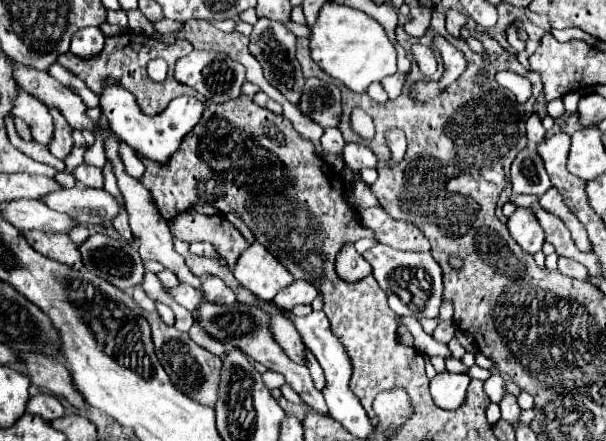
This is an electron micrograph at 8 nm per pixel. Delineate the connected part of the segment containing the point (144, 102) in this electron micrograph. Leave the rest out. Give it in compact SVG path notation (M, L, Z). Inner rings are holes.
M123 32L119 36L111 36L105 40L105 48L97 54L97 56L91 56L91 58L81 58L81 56L75 56L73 52L65 52L57 58L57 62L67 68L69 72L73 72L75 76L79 76L89 88L93 88L95 94L101 94L105 90L105 80L119 80L121 86L125 86L137 100L139 108L145 112L145 114L159 114L163 112L163 108L167 108L167 104L181 96L181 94L189 94L189 86L177 82L173 78L173 66L175 62L181 58L181 52L191 52L193 46L191 44L173 44L173 46L163 46L161 42L157 42L155 38L145 38L145 36L139 36L135 32ZM155 56L163 56L169 64L169 72L167 72L167 80L165 82L153 82L149 76L147 76L147 62Z

